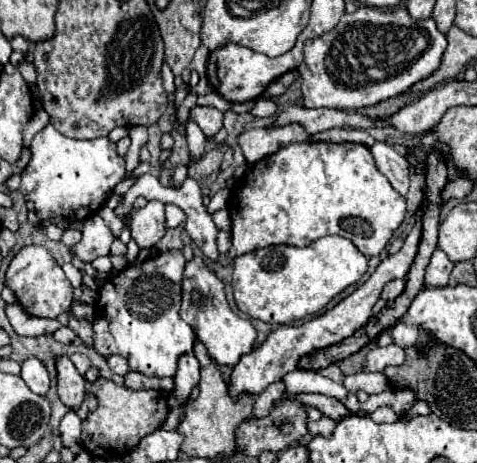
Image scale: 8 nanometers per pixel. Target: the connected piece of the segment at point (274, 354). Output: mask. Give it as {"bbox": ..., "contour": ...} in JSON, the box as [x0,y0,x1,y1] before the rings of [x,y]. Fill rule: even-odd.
{"bbox":[227,211,423,399],"contour":[[[417,211],[417,225],[413,227],[409,237],[405,239],[401,251],[387,257],[387,259],[383,259],[379,263],[379,267],[375,269],[375,273],[361,287],[357,287],[349,297],[341,299],[331,311],[325,311],[323,315],[313,317],[313,319],[309,319],[309,321],[305,321],[301,325],[283,325],[283,327],[279,327],[277,331],[273,331],[265,339],[265,343],[261,347],[257,347],[251,353],[243,355],[239,359],[239,363],[231,371],[231,377],[227,381],[227,395],[231,399],[237,399],[243,393],[259,395],[259,393],[263,393],[263,389],[267,389],[267,385],[279,381],[289,371],[297,369],[301,357],[311,355],[311,353],[315,353],[319,349],[325,349],[329,345],[335,345],[335,343],[351,337],[355,331],[359,331],[369,321],[371,309],[373,309],[375,301],[379,299],[383,287],[389,281],[407,275],[407,271],[409,271],[409,267],[411,267],[411,263],[413,263],[413,259],[417,255],[417,245],[419,245],[419,239],[421,239],[421,215],[423,215],[423,211]]]}

